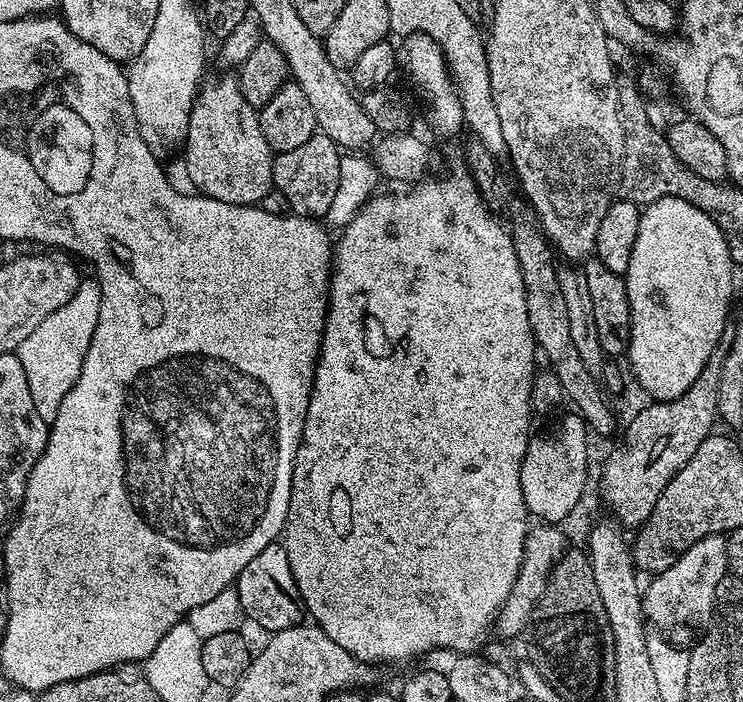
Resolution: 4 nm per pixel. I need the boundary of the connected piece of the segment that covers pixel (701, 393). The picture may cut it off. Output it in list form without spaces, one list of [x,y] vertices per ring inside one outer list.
[[[723,347],[714,350],[714,354],[706,362],[702,374],[696,379],[694,386],[690,386],[690,390],[686,390],[686,394],[673,400],[648,402],[648,405],[629,422],[628,429],[624,432],[625,444],[621,448],[614,449],[605,458],[604,469],[600,472],[600,492],[608,499],[608,508],[612,511],[610,516],[615,523],[625,529],[639,529],[640,525],[646,522],[646,518],[650,518],[650,510],[654,510],[654,502],[658,502],[658,498],[662,498],[662,490],[666,490],[666,486],[670,486],[670,478],[674,478],[674,474],[678,474],[678,470],[682,470],[682,466],[686,466],[686,462],[690,462],[690,458],[694,458],[694,450],[698,450],[698,446],[702,446],[704,439],[713,435],[715,428],[712,427],[718,424],[716,415],[718,374],[724,361],[724,354]]]

